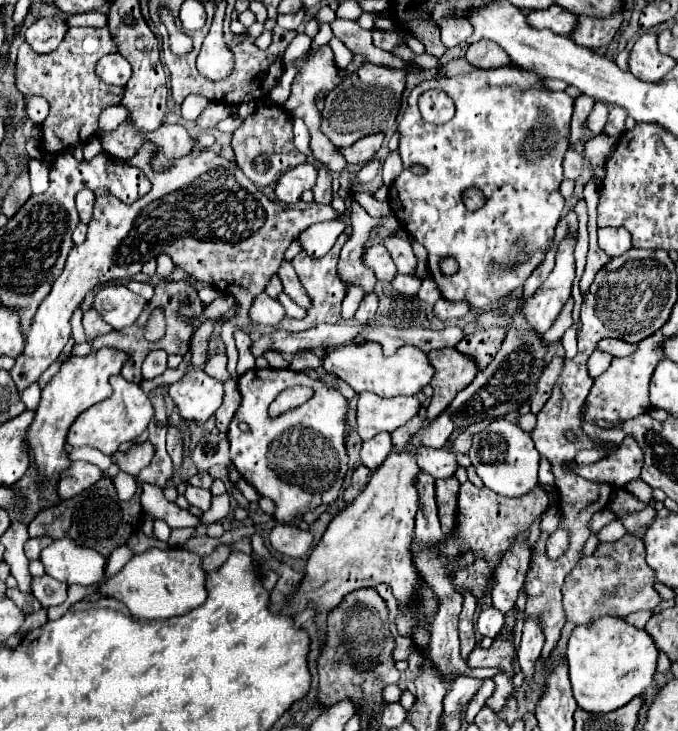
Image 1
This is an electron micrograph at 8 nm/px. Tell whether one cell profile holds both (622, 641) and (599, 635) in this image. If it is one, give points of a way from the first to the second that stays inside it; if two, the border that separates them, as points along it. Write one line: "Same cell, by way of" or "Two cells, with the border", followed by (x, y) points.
Same cell, by way of (618, 641)

